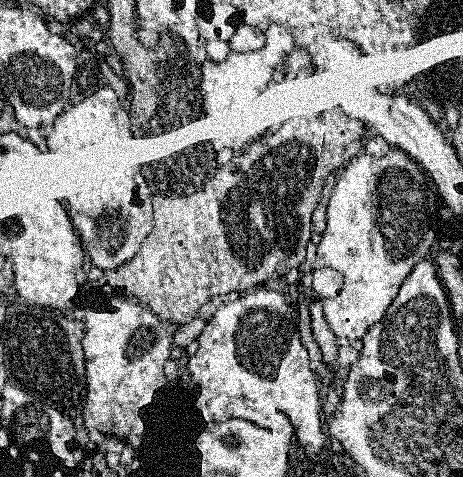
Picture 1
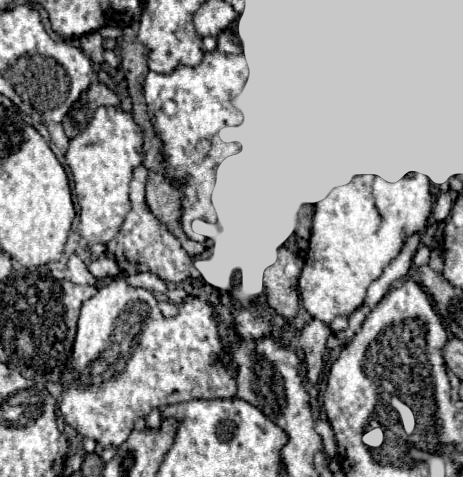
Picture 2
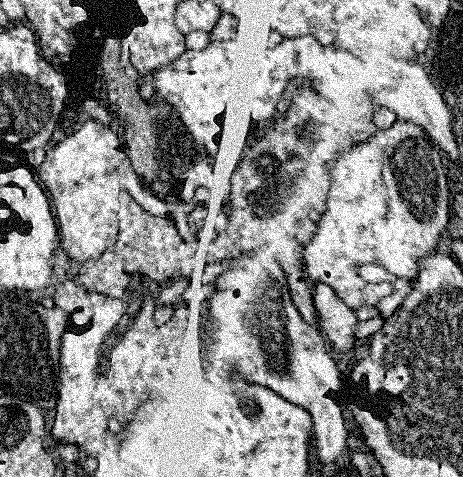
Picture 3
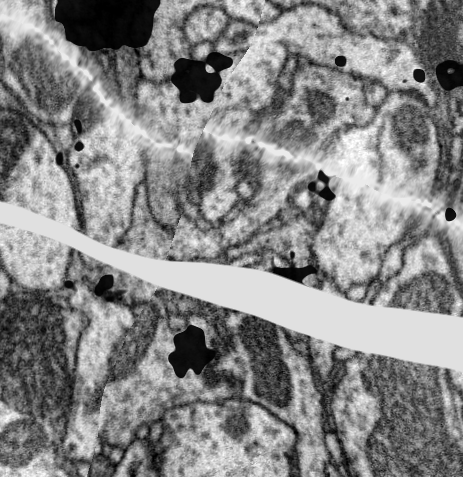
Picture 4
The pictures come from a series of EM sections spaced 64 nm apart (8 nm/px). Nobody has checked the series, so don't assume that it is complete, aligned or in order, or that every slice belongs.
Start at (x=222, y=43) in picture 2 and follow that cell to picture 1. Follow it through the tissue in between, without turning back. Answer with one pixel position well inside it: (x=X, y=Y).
(x=248, y=39)

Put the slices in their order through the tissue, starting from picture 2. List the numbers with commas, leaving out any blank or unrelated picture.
2, 4, 3, 1

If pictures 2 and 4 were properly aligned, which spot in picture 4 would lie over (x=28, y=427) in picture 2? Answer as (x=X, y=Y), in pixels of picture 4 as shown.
(x=24, y=462)

